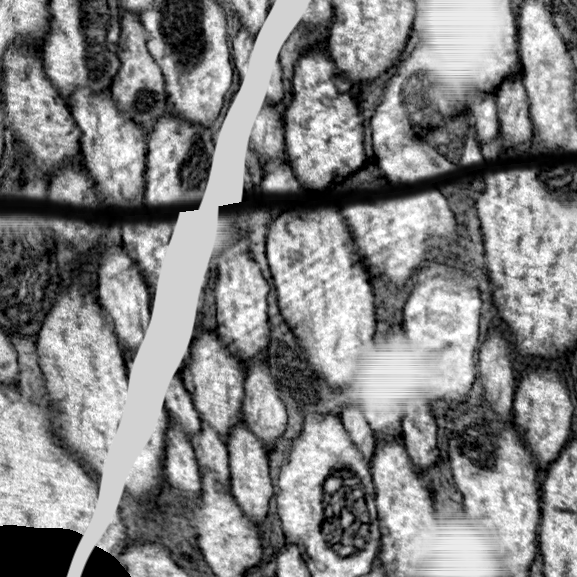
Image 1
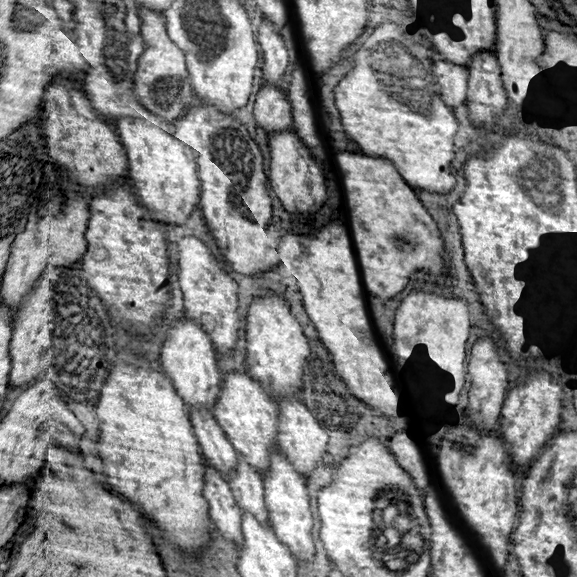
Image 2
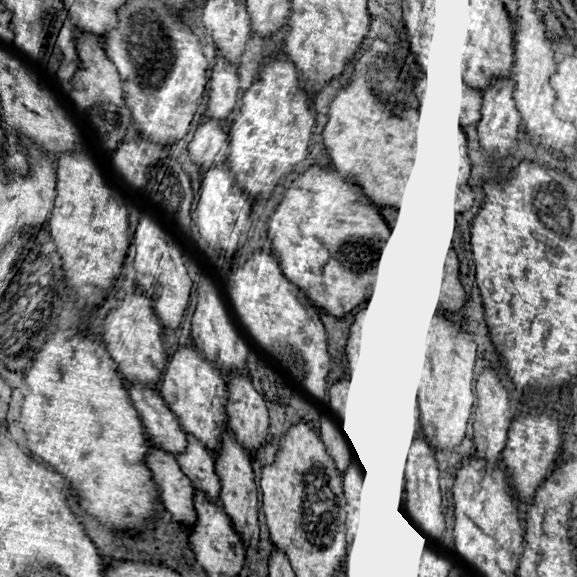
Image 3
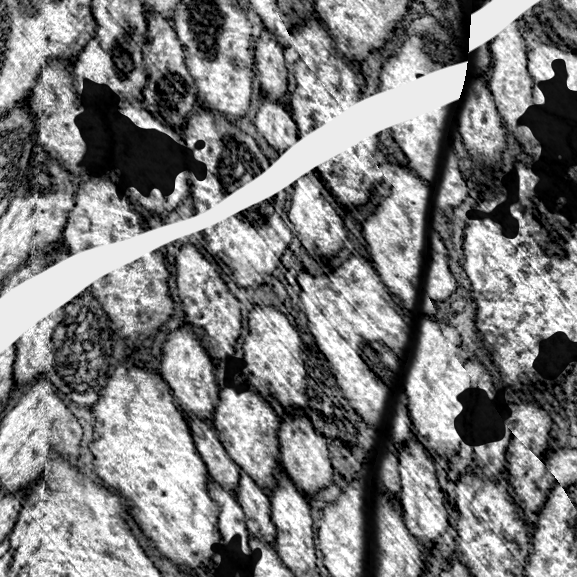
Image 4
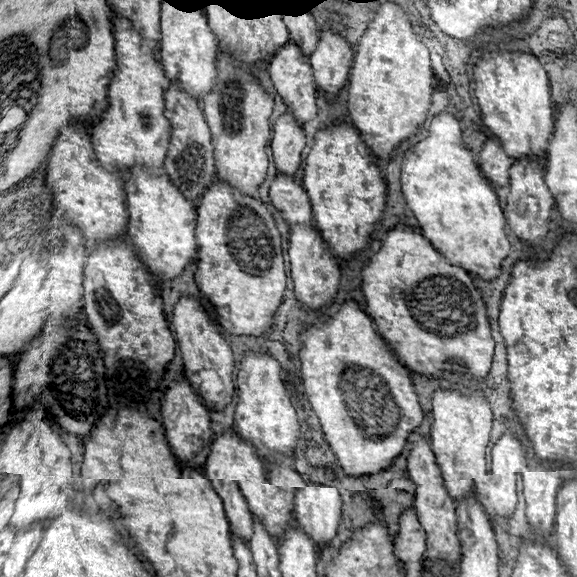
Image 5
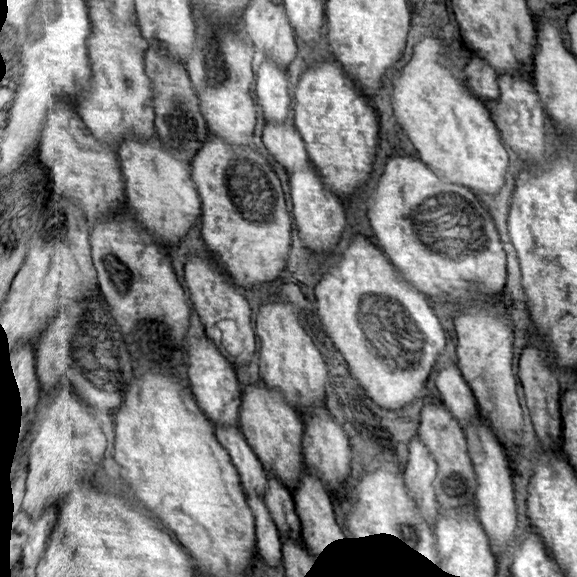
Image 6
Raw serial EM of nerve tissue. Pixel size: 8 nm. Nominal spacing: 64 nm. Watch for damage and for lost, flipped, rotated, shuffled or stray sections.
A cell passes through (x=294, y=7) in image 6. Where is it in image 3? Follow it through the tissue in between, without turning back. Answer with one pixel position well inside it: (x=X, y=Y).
(x=269, y=0)

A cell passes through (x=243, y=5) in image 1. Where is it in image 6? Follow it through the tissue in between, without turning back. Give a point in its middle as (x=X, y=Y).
(x=267, y=24)

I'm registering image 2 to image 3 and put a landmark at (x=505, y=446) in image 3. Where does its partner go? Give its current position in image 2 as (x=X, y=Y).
(x=499, y=423)

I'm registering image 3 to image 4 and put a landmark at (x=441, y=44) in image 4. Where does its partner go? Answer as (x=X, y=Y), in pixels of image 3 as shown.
(x=388, y=74)

